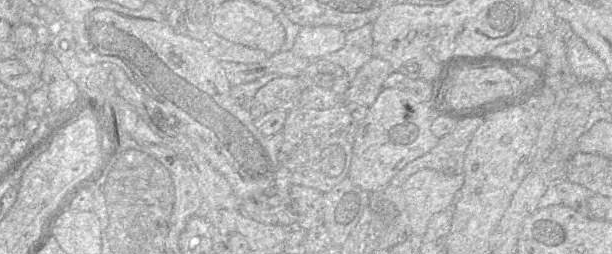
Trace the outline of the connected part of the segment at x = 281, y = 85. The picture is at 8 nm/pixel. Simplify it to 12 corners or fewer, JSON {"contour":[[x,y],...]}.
{"contour":[[277,76],[256,93],[254,121],[299,106],[297,77]]}

